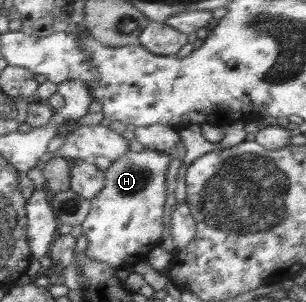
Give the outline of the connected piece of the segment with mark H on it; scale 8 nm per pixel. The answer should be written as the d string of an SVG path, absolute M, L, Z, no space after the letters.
M156 150L132 151L121 155L104 171L104 187L95 195L90 203L92 207L81 223L81 235L88 239L85 254L97 262L107 263L115 269L130 268L139 259L146 259L152 247L159 247L162 231L164 231L164 203L166 203L165 178L171 161L170 152Z

